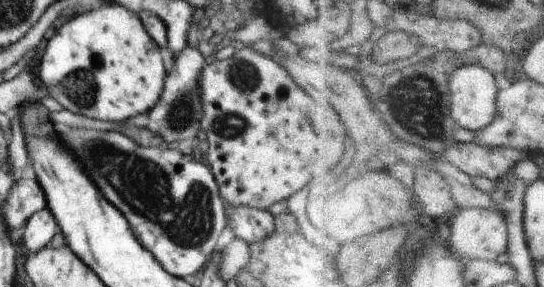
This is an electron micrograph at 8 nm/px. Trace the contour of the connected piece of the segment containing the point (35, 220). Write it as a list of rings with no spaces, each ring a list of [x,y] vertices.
[[[46,207],[27,219],[21,241],[32,253],[43,250],[56,235],[57,223],[51,211]]]

